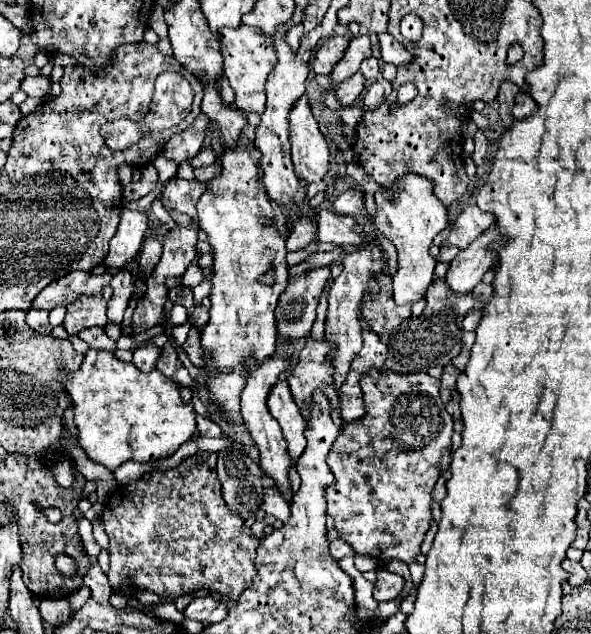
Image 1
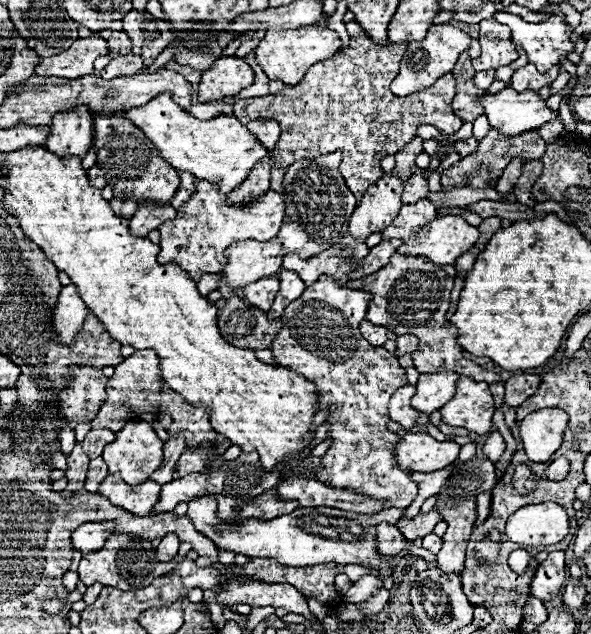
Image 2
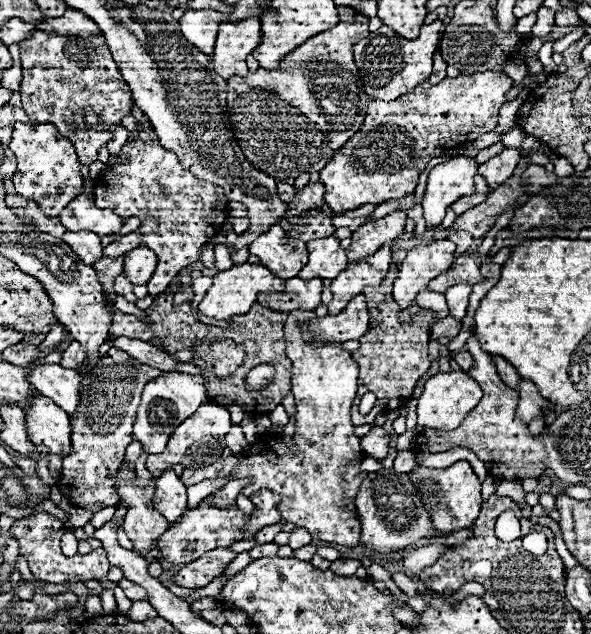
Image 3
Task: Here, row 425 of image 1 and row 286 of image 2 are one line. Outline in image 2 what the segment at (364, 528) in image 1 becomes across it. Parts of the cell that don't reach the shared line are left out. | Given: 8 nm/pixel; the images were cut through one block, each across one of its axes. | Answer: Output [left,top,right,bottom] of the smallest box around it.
[348,254,500,384]

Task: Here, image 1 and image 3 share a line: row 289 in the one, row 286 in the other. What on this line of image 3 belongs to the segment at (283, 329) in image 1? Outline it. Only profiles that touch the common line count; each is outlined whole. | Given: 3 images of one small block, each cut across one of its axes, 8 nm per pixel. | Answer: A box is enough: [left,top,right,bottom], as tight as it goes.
[258,278,322,312]

